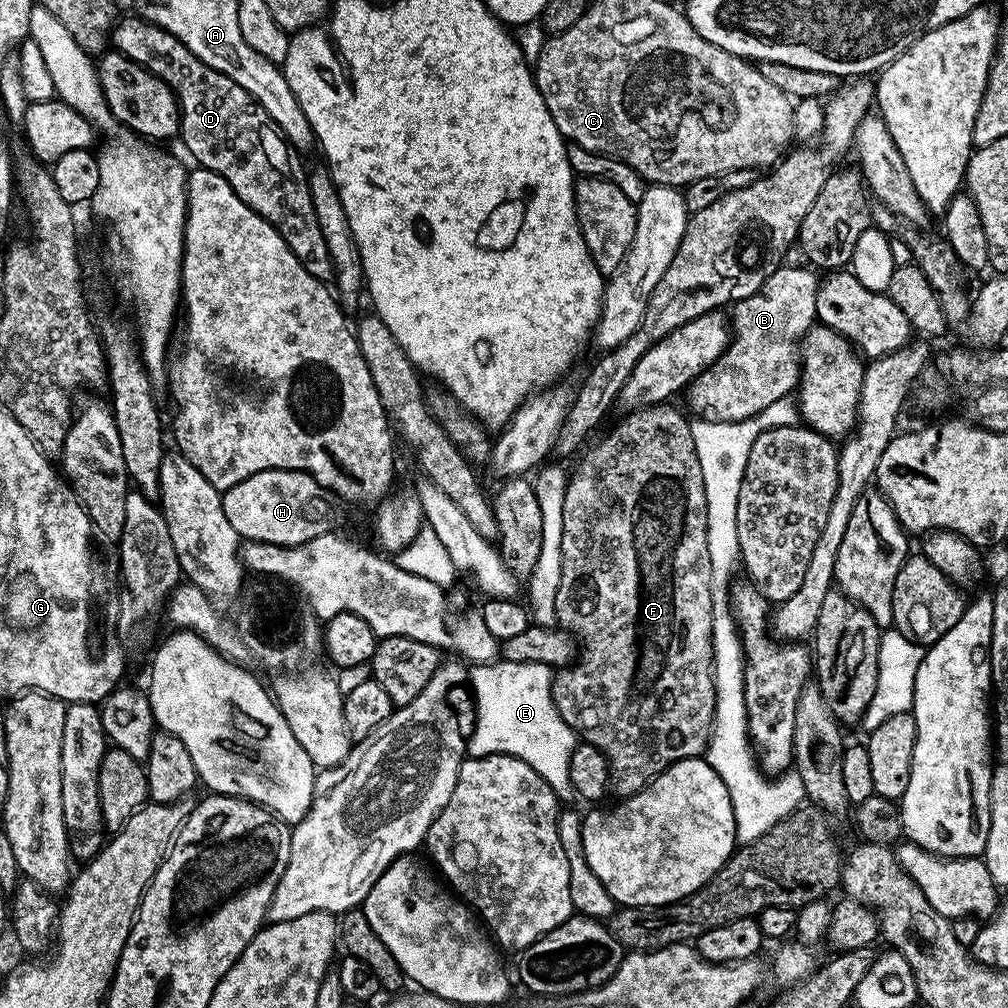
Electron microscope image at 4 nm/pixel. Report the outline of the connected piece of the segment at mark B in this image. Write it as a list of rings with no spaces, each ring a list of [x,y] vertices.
[[[803,267],[771,269],[760,289],[745,300],[735,301],[730,312],[734,335],[728,341],[728,349],[686,389],[688,404],[699,419],[748,420],[766,410],[766,406],[791,397],[797,391],[802,341],[817,323],[816,295],[820,289],[817,273],[811,267]]]

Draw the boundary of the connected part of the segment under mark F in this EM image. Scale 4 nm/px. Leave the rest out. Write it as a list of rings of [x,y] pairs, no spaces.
[[[671,403],[649,404],[647,408],[638,408],[635,412],[621,415],[620,421],[609,430],[608,436],[604,436],[592,449],[579,457],[580,465],[576,468],[576,473],[572,472],[568,477],[566,486],[565,501],[562,507],[562,582],[558,582],[558,602],[556,603],[556,622],[559,627],[566,632],[571,632],[577,641],[582,645],[579,649],[575,661],[567,668],[559,669],[552,678],[552,697],[556,703],[556,709],[562,718],[571,726],[573,732],[583,734],[584,731],[592,732],[586,736],[587,743],[598,746],[604,751],[604,756],[608,760],[608,770],[610,773],[610,784],[616,788],[617,797],[627,798],[633,796],[635,792],[641,792],[648,786],[650,781],[660,772],[665,772],[675,760],[685,760],[691,756],[703,757],[708,751],[708,742],[712,738],[712,726],[716,722],[716,678],[714,675],[714,661],[712,658],[712,588],[714,581],[712,578],[712,563],[710,562],[710,546],[708,545],[708,519],[706,518],[706,490],[702,482],[702,466],[698,462],[698,450],[694,446],[694,434],[689,417],[684,417],[676,408],[671,408]]]

